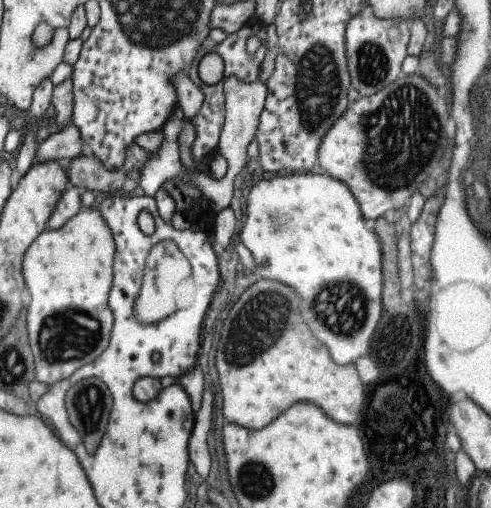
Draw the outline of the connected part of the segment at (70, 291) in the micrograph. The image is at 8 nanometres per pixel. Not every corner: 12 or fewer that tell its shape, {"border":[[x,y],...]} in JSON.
{"border":[[82,208],[27,248],[35,380],[110,341],[116,245]]}

